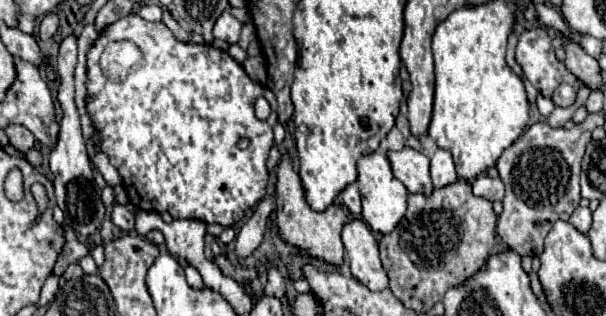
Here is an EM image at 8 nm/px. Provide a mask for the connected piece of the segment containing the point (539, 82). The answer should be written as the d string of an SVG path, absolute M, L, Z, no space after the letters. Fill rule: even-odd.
M542 27L526 29L518 37L516 61L524 71L524 77L538 89L540 95L552 97L556 87L562 83L572 85L576 91L580 89L580 81L576 75L568 73L566 65L556 59L550 39L546 39L546 31Z

